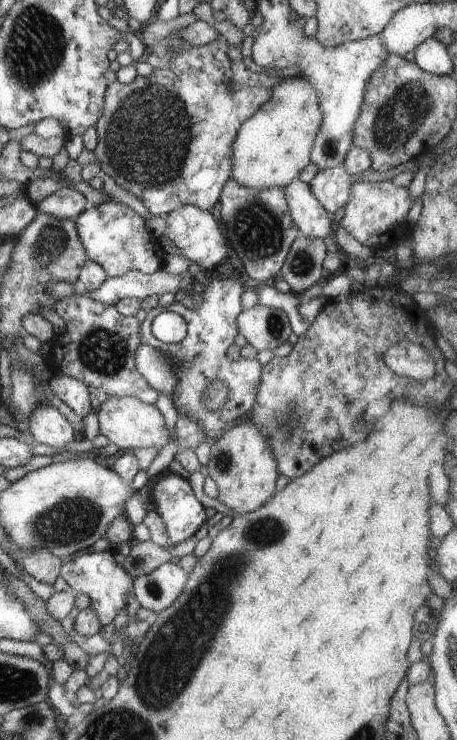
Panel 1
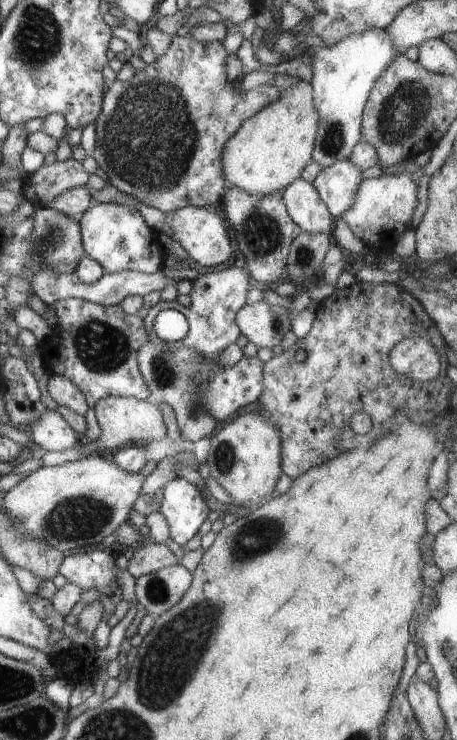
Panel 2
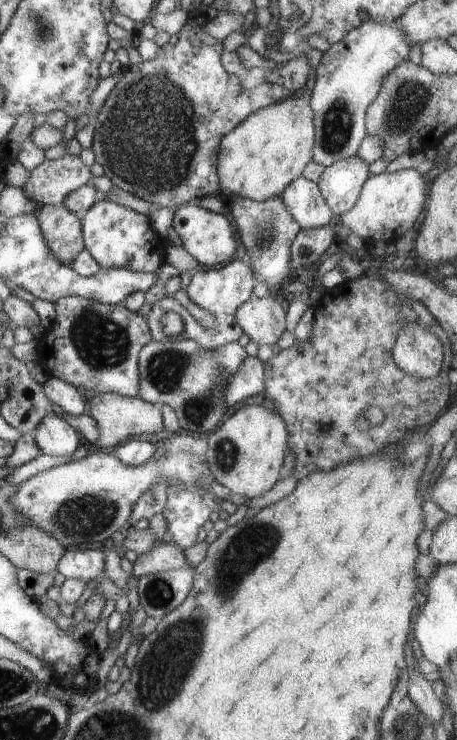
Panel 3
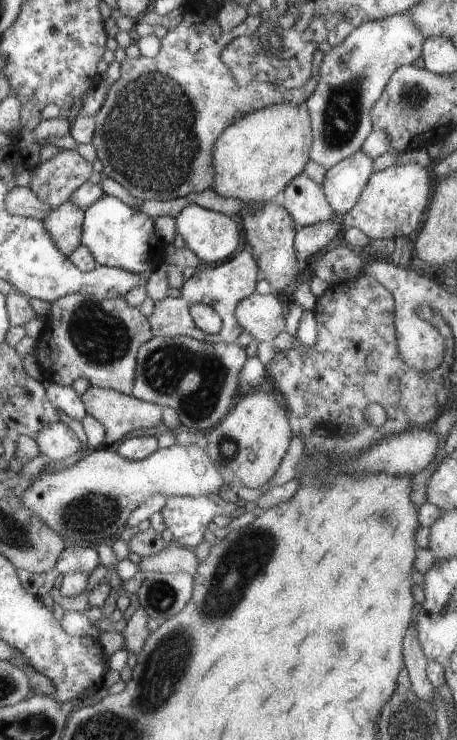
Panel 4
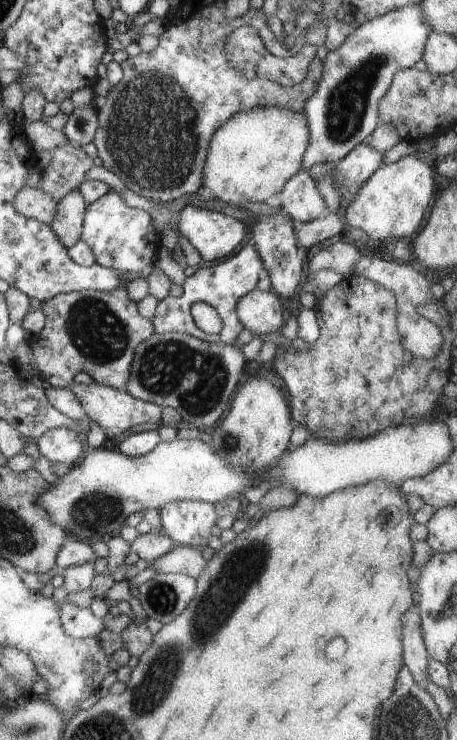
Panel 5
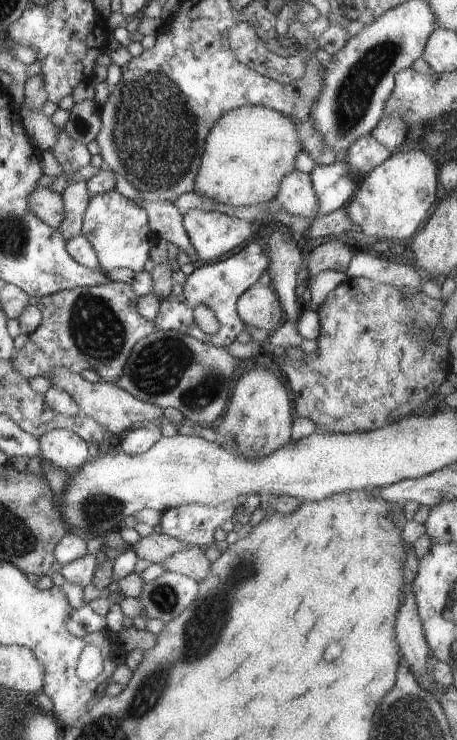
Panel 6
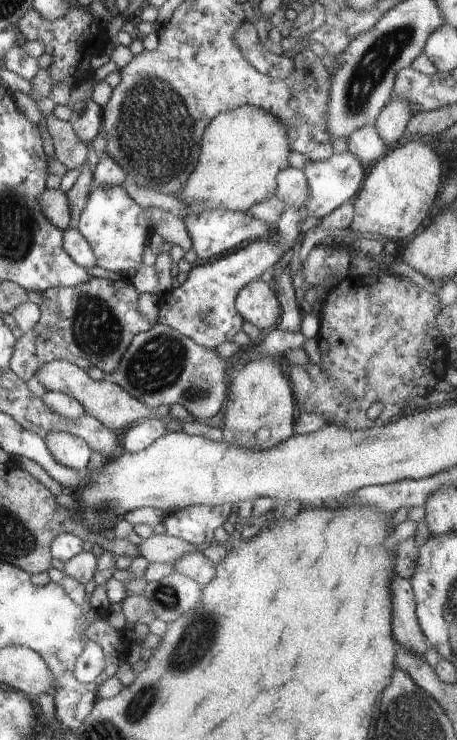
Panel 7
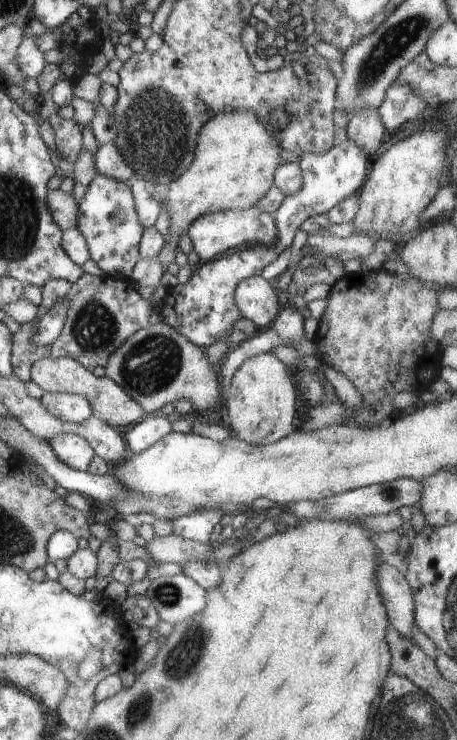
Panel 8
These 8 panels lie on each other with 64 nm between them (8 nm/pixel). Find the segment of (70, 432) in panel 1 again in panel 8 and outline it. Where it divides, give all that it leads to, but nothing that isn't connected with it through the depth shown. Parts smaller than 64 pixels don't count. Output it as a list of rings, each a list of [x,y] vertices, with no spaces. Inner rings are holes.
[[[69,433],[56,435],[51,439],[48,444],[63,464],[78,471],[90,471],[91,461],[96,454],[88,440]]]

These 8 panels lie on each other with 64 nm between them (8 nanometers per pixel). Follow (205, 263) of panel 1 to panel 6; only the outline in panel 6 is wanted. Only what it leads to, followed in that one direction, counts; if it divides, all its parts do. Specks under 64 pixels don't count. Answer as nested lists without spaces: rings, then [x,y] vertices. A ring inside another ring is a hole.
[[[191,209],[183,215],[183,226],[200,260],[219,260],[259,234],[259,222],[247,222],[236,216],[213,210]]]

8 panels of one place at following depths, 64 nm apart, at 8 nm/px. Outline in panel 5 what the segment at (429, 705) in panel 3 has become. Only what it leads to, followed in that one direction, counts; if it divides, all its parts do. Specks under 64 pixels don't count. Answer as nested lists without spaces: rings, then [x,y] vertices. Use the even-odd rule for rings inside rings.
[[[413,601],[402,616],[403,665],[410,670],[414,682],[426,689],[430,682],[427,674],[429,657],[422,632],[419,610]]]

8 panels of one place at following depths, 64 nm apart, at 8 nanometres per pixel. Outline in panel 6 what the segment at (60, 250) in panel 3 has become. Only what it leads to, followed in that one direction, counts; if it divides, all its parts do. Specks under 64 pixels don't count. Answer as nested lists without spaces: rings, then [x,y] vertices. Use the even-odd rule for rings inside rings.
[[[80,181],[70,184],[61,196],[64,200],[64,220],[59,230],[66,241],[81,234],[84,214],[91,200],[88,182]]]

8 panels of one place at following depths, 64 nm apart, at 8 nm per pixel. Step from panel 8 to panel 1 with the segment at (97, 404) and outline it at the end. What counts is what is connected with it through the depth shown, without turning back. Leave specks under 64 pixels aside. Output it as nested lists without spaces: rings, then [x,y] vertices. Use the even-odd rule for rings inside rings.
[[[133,397],[108,398],[96,414],[100,424],[100,435],[108,439],[109,444],[115,444],[124,451],[135,448],[163,449],[171,440],[171,432],[166,427],[164,416],[155,405],[145,404]]]

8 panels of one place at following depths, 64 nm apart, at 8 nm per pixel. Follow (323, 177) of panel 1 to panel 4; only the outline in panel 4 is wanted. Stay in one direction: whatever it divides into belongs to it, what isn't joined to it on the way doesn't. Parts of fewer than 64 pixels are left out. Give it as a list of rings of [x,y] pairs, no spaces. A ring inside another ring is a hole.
[[[358,150],[352,156],[328,169],[323,190],[335,215],[340,219],[360,199],[364,186],[374,173],[374,158]]]

